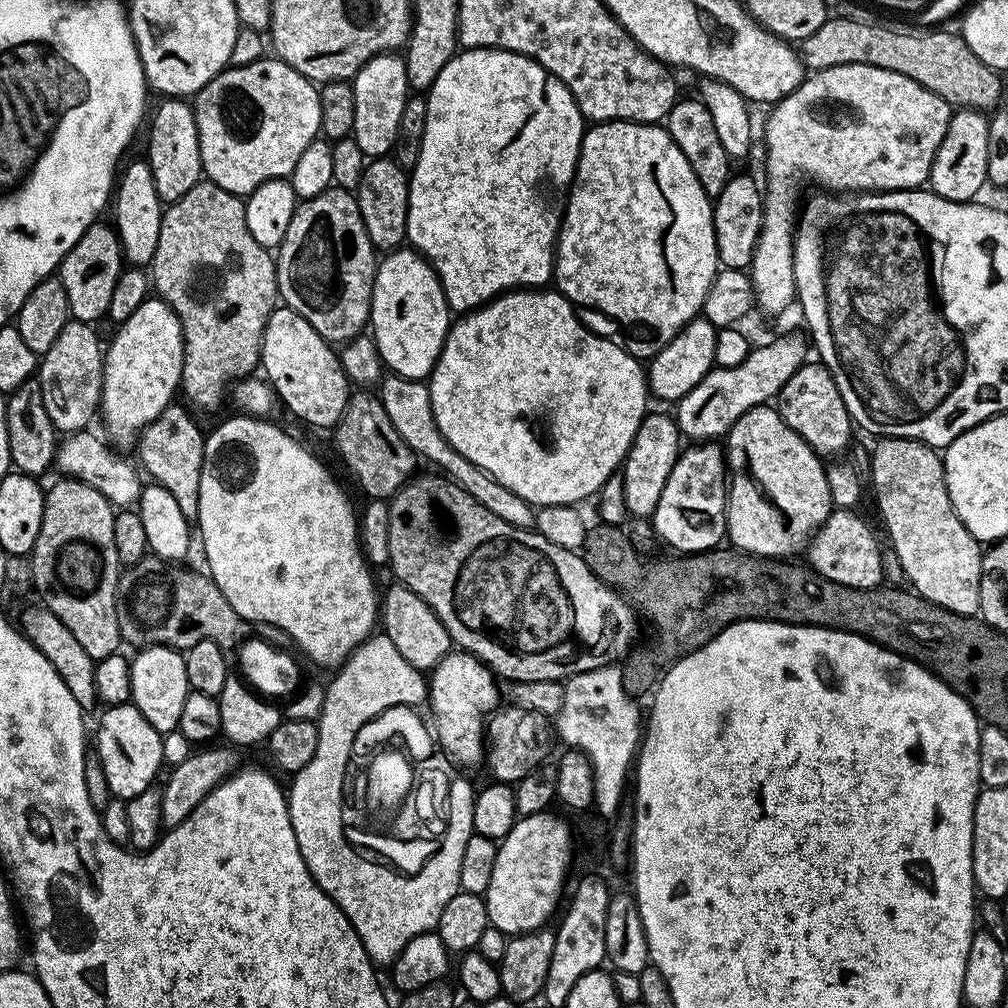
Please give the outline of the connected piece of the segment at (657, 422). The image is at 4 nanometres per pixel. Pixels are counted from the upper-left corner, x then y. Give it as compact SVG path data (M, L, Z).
M649 411L638 426L638 434L634 434L634 442L622 465L629 517L652 517L658 506L658 498L662 498L662 490L666 487L666 478L670 478L670 470L674 470L674 462L681 451L682 437L675 419L669 413L667 416L664 412Z

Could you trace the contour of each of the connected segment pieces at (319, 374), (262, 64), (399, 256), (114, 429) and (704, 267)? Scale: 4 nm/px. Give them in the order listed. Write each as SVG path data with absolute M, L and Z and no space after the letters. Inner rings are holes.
M278 306L266 322L260 347L263 375L279 403L300 420L316 428L335 429L348 405L350 381L342 370L337 349L324 340L302 314L287 306Z
M275 58L225 68L196 93L194 107L203 175L241 198L268 180L291 177L302 150L321 135L319 87Z
M408 246L389 251L376 265L370 335L389 373L427 381L450 327L450 309L438 274L419 252Z
M159 298L142 301L116 330L116 337L109 344L107 341L104 353L99 411L102 416L104 412L107 439L113 445L135 445L144 427L157 420L173 403L172 395L177 395L184 365L184 335L178 314Z
M606 120L596 122L585 131L580 143L580 157L576 163L576 176L572 180L572 188L568 191L568 204L564 208L564 220L560 224L560 236L556 240L556 258L554 261L554 284L563 296L573 305L584 308L597 308L605 312L612 320L617 320L622 327L628 328L626 347L631 356L641 362L651 361L653 356L686 327L691 320L701 315L704 299L714 282L718 271L716 258L716 239L714 238L713 197L702 190L702 182L698 182L698 174L690 170L690 162L686 162L686 154L678 150L674 138L670 138L667 127L655 124L635 124L633 120Z

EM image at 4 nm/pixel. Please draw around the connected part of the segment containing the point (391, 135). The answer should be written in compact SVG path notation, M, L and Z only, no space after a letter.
M385 54L371 56L358 70L358 74L351 81L354 90L354 126L352 136L358 146L368 158L384 158L393 151L398 122L402 118L404 103L410 95L408 71L404 65L403 55Z

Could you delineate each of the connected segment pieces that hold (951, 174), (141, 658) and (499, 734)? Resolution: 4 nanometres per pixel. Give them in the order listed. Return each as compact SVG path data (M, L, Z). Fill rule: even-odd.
M973 107L953 111L946 130L946 138L942 138L942 146L938 146L932 163L931 191L959 204L975 201L979 197L976 195L988 184L986 174L987 129L988 116L983 111Z
M150 644L139 649L140 652L130 660L130 686L132 687L131 703L162 734L175 732L180 727L182 706L190 691L186 678L184 652L168 648L165 644Z
M522 708L497 709L486 722L486 768L497 783L513 785L547 761L554 736L544 715Z

